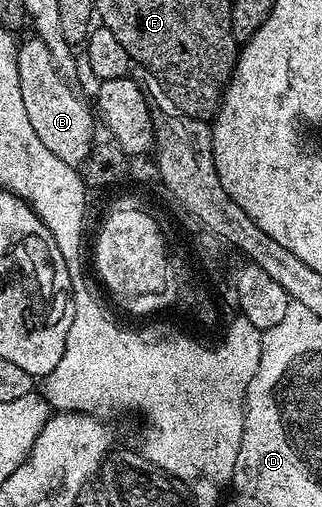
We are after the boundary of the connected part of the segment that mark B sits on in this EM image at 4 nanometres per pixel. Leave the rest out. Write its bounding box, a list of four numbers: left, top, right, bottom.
[17,38,96,166]

